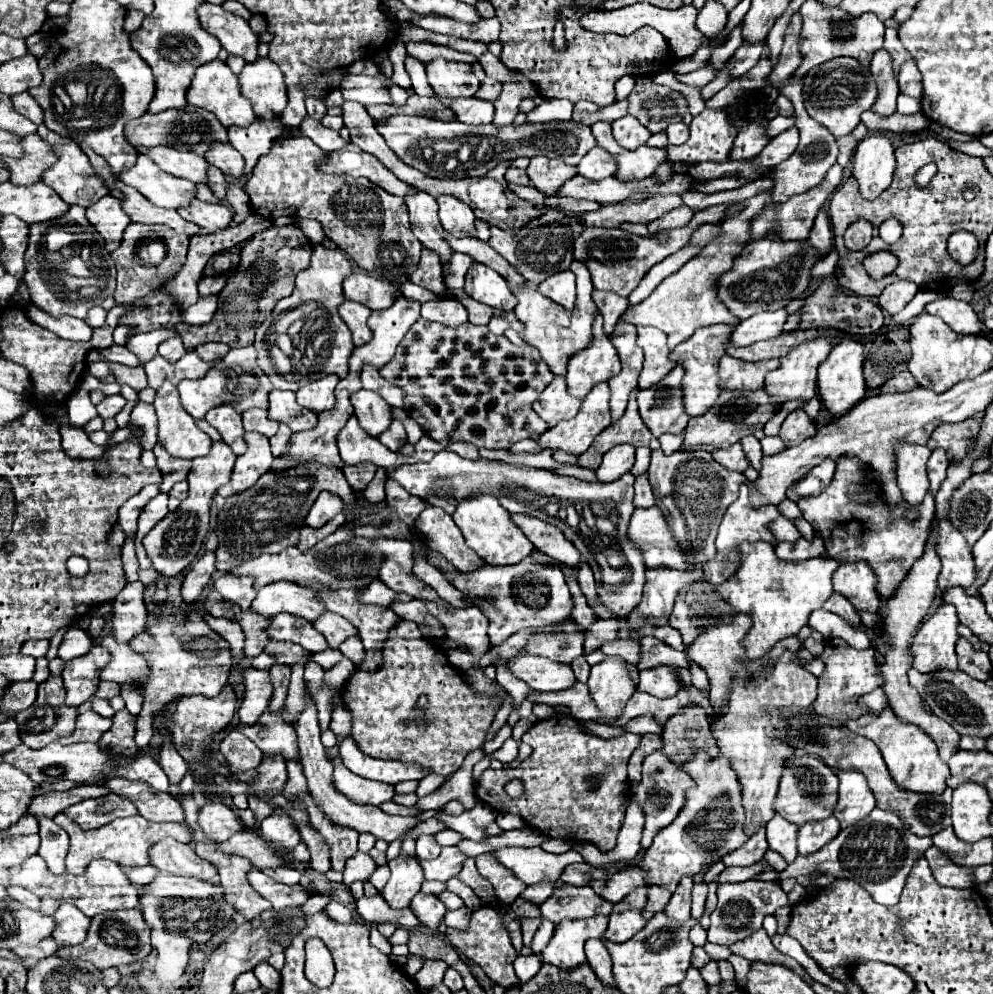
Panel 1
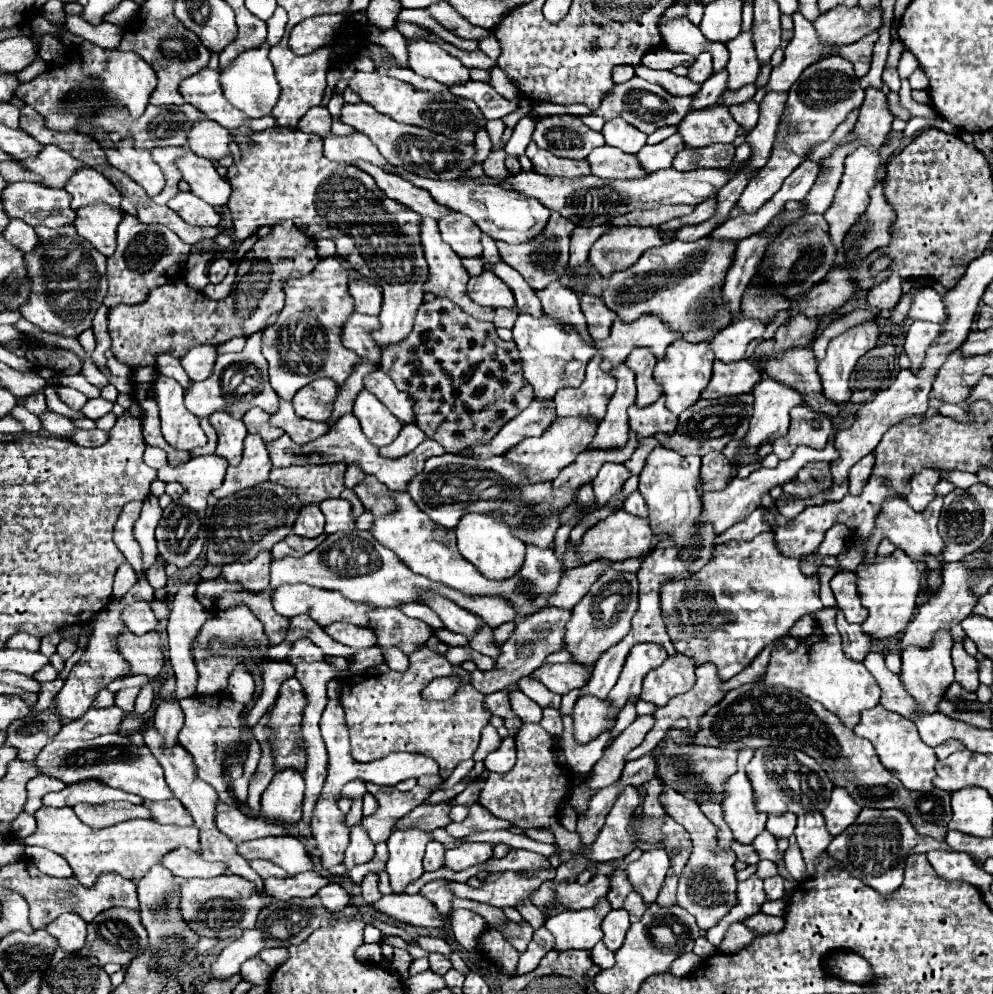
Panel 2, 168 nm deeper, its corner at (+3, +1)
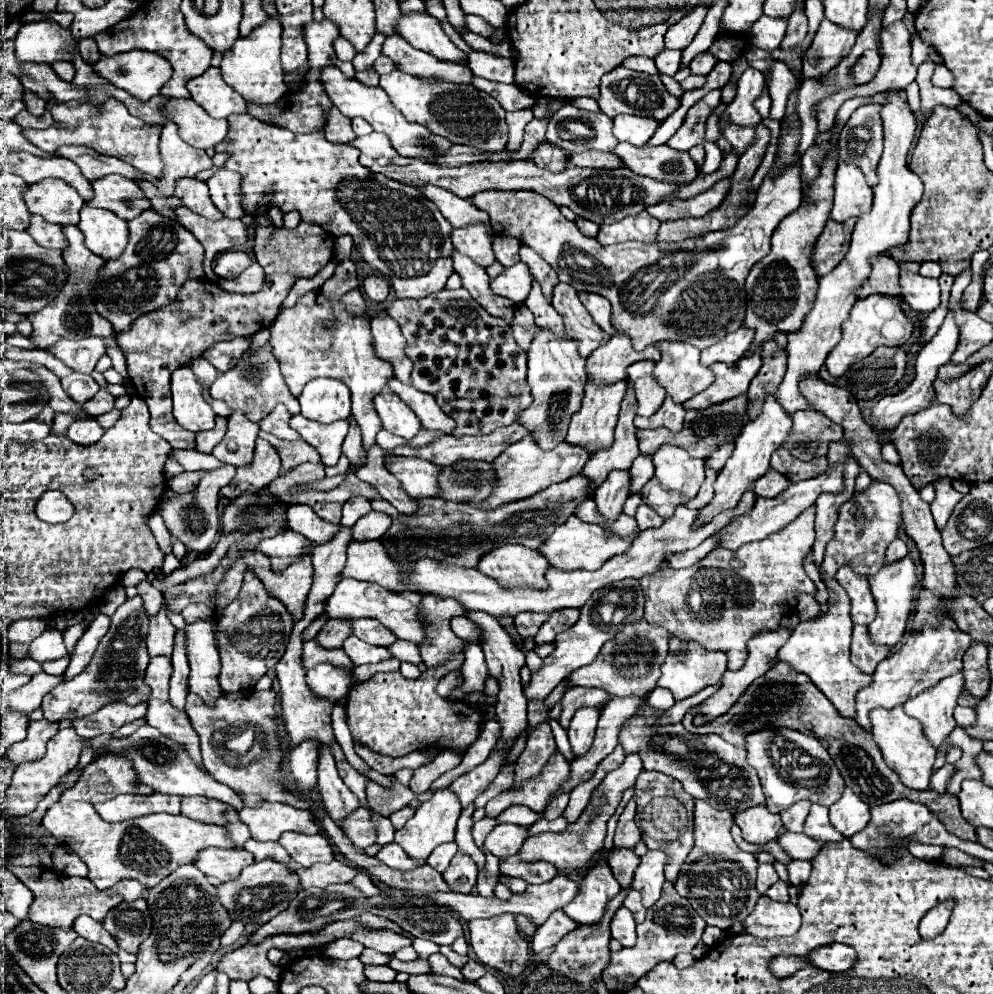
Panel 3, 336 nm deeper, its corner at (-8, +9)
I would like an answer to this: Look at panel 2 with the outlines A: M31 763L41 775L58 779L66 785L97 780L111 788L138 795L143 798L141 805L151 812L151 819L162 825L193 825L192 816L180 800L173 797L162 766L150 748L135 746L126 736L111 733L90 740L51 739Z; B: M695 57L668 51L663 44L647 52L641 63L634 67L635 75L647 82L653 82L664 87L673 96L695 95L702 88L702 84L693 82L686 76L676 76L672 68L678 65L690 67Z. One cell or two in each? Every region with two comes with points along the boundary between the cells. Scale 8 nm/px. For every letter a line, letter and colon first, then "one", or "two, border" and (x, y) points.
A: two, border (173, 797), (159, 800), (143, 799)
B: two, border (641, 63), (654, 69), (668, 69), (670, 71)

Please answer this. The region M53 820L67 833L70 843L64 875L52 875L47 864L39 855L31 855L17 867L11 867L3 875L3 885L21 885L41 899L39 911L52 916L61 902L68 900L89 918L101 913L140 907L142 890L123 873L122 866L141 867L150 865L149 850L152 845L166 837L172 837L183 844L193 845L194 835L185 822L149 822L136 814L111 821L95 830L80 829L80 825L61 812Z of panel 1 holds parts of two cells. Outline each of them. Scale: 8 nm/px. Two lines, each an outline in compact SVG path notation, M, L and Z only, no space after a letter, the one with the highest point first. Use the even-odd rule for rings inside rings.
M64 812L55 815L53 820L65 830L70 839L66 858L66 872L76 876L83 875L88 865L97 859L114 861L119 866L141 867L150 865L149 850L151 850L152 845L166 837L172 837L172 839L183 844L193 845L194 842L192 830L185 822L149 822L139 814L115 819L95 830L80 829L80 825L71 820Z
M31 855L17 867L11 867L3 875L3 885L21 885L35 893L41 899L39 911L44 916L52 916L59 909L61 902L68 900L89 918L101 913L133 909L140 907L142 890L132 883L123 873L122 866L106 859L93 860L83 875L52 875L47 864L39 855Z

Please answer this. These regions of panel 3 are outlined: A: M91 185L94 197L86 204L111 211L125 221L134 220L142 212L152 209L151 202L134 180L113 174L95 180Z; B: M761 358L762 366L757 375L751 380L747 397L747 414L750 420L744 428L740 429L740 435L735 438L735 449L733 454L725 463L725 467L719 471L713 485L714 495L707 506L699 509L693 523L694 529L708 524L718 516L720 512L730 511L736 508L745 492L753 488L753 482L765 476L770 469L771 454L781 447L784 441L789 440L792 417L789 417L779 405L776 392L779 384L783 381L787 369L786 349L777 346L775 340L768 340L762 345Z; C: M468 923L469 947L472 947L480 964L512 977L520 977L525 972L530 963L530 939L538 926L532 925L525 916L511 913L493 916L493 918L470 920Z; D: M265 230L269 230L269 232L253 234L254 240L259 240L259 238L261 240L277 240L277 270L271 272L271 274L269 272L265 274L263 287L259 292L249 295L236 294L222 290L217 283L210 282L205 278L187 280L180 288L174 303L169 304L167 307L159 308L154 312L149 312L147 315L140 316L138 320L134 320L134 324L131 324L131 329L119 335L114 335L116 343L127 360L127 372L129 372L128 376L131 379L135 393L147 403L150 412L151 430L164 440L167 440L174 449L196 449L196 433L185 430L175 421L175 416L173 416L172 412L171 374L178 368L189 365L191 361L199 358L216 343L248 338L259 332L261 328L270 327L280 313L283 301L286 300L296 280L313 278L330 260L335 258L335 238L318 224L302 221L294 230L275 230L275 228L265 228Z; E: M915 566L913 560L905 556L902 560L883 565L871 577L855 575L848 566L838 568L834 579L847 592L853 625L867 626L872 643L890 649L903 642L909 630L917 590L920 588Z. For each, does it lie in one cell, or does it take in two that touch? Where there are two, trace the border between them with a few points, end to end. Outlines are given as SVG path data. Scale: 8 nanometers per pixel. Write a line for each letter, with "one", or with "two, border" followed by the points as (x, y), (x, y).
A: one
B: two, border (774, 396), (769, 395), (765, 399), (757, 417), (750, 421)
C: two, border (516, 915), (515, 918), (519, 931), (529, 941)
D: one
E: two, border (868, 577), (867, 586), (870, 589), (875, 605), (875, 617), (868, 626)

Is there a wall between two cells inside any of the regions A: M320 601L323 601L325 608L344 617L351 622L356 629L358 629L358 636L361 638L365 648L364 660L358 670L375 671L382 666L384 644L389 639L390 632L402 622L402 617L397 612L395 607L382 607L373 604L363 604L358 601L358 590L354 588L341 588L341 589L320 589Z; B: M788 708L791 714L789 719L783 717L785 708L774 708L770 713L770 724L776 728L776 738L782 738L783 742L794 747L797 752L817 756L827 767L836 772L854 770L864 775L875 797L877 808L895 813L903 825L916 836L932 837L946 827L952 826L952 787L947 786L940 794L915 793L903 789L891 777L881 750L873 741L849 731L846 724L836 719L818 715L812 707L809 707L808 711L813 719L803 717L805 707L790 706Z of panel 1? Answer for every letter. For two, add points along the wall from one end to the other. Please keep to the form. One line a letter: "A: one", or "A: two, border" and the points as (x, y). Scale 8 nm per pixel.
A: one
B: one

